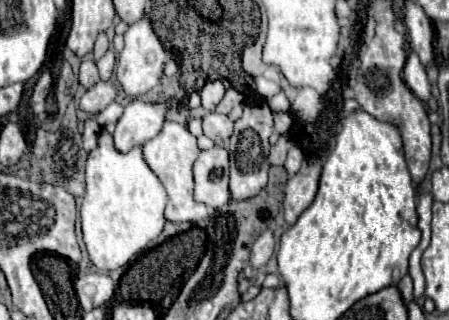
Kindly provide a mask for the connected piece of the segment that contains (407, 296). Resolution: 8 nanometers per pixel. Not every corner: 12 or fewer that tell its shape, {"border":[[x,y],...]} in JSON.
{"border":[[406,274],[400,280],[398,290],[404,304],[412,300],[412,278]]}

